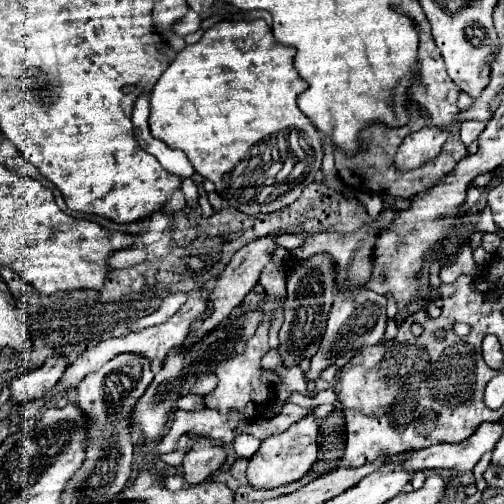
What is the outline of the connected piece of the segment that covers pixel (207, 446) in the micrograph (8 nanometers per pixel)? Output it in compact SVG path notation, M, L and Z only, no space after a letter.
M198 436L192 450L184 456L184 478L188 484L204 482L226 462L226 448L208 436Z

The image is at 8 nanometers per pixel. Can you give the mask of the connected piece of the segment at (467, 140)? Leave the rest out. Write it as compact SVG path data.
M468 121L464 122L460 129L460 137L466 147L478 138L478 135L484 130L487 122Z

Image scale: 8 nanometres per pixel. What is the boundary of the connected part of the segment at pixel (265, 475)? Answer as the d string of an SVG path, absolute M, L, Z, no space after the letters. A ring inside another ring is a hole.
M310 412L302 416L300 420L296 420L288 430L280 434L272 434L266 440L262 440L258 452L250 458L250 464L246 470L248 482L256 488L268 490L268 488L276 488L302 478L310 470L310 466L316 462L316 454L318 454L316 436L318 436L318 420L314 412Z

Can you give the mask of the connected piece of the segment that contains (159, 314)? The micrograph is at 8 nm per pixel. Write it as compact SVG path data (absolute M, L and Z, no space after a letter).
M174 294L174 296L166 298L156 312L152 312L150 316L144 316L140 320L134 320L130 324L130 332L138 332L138 330L144 330L144 328L150 328L152 324L160 324L160 322L168 320L180 308L180 304L186 302L186 298L188 298L186 294Z

